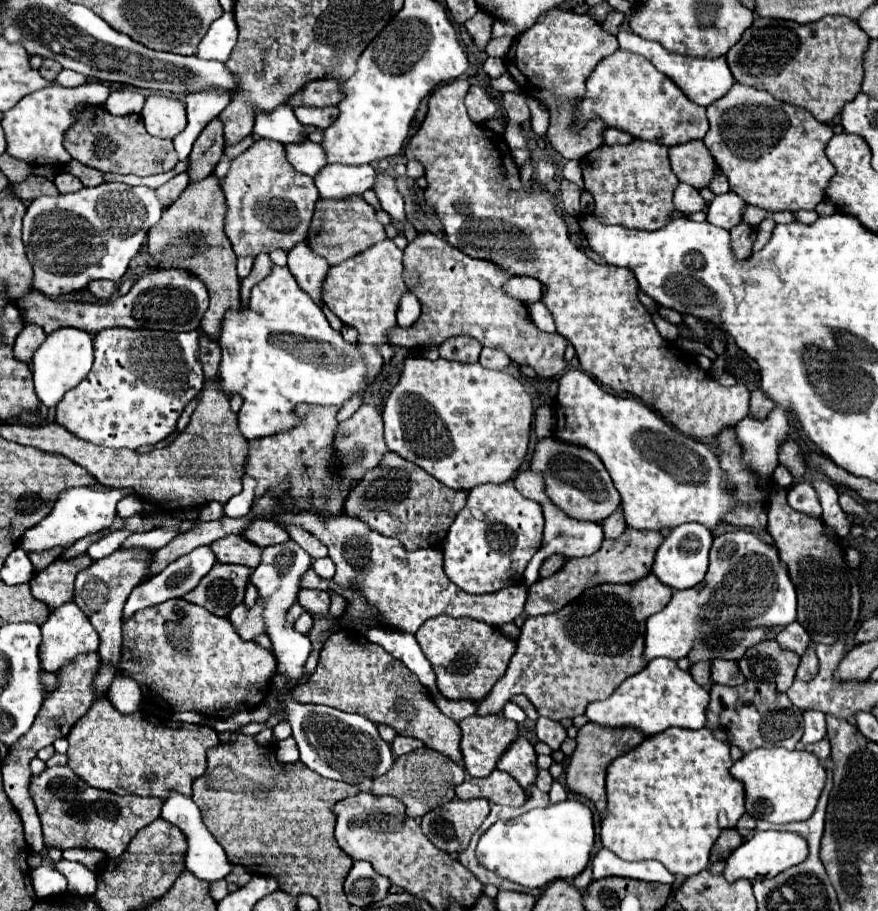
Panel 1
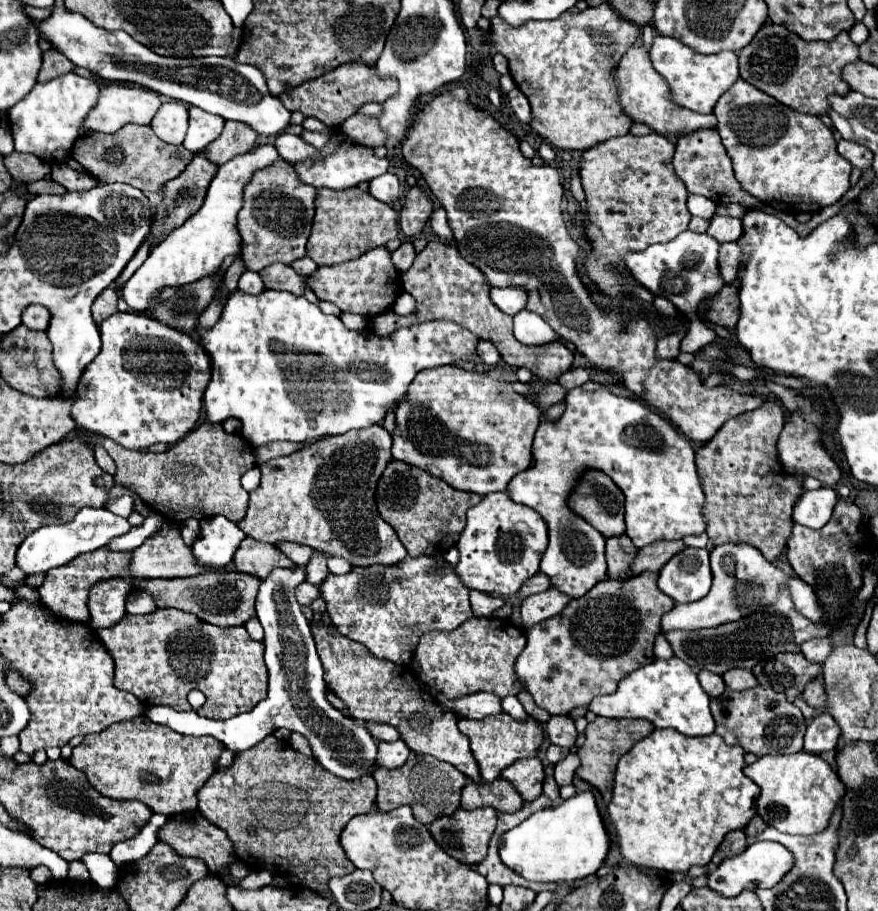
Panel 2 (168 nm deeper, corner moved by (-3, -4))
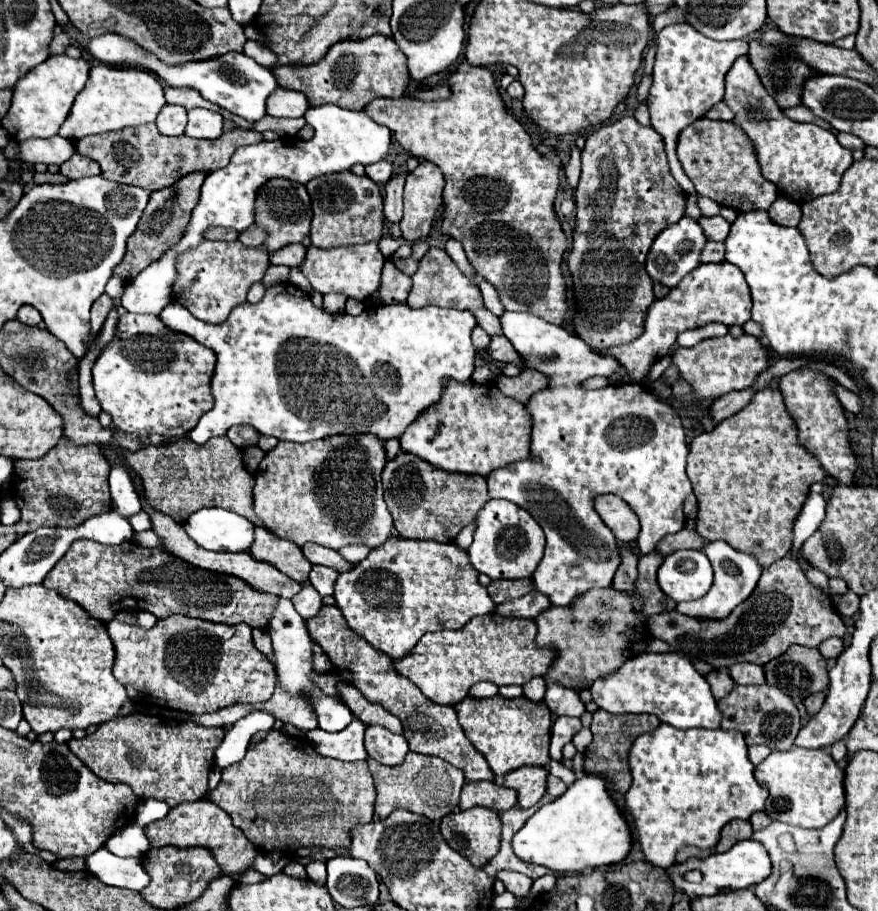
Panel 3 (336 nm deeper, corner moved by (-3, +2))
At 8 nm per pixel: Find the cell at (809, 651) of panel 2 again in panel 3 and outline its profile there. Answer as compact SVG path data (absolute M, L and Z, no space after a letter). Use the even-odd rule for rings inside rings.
M827 639L827 641L823 641L821 645L819 645L819 651L821 651L821 655L823 657L839 657L841 653L843 653L843 641L841 639Z

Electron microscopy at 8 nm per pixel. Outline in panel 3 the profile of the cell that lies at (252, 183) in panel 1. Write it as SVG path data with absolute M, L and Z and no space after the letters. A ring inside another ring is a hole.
M273 179L265 187L257 191L257 217L255 223L269 231L269 239L265 239L267 251L281 249L289 243L305 243L311 229L311 201L307 189L303 185L291 183L287 179ZM295 219L295 223L291 221Z

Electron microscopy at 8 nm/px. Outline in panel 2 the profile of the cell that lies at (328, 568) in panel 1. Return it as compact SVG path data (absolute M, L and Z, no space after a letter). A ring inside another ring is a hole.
M329 557L327 559L327 567L329 567L329 571L333 575L343 575L343 573L351 571L351 565L345 559L341 559L341 557Z

